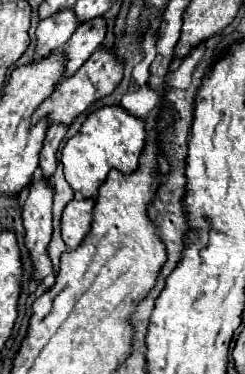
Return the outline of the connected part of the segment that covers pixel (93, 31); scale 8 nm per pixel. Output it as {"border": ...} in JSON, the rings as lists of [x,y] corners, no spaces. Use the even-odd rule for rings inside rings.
{"border":[[[94,17],[90,21],[84,21],[72,39],[62,47],[62,51],[68,55],[68,65],[66,65],[66,77],[72,75],[76,69],[82,67],[82,63],[100,47],[100,43],[106,37],[106,21],[104,17]]]}

